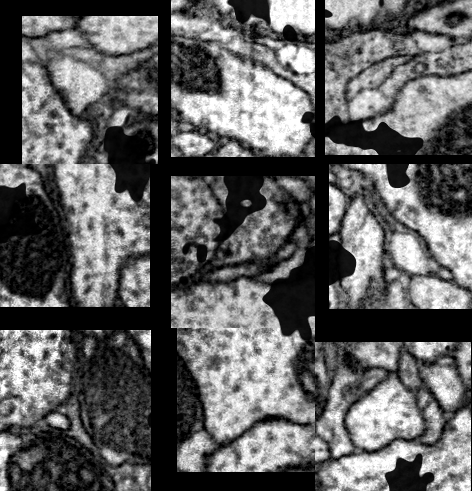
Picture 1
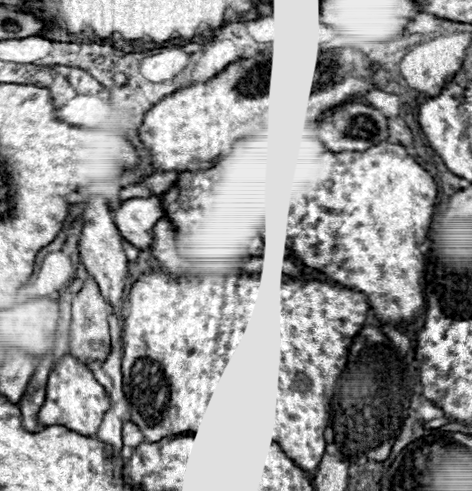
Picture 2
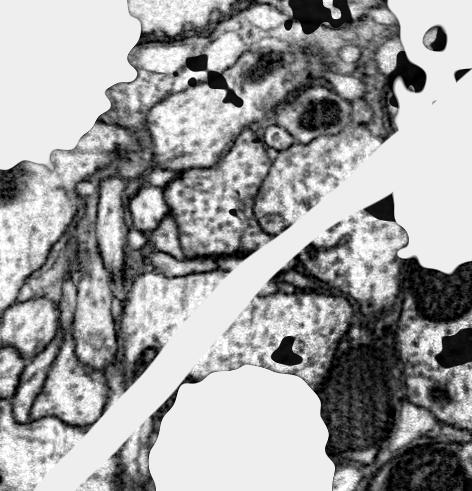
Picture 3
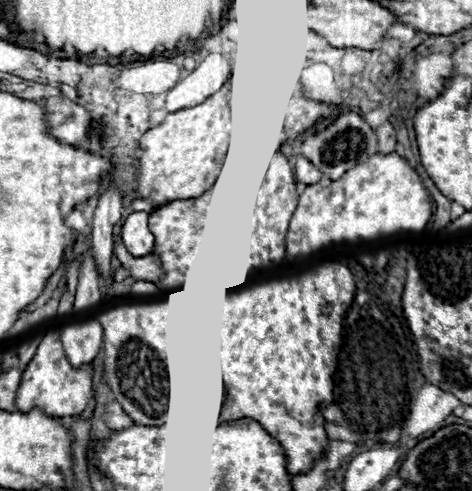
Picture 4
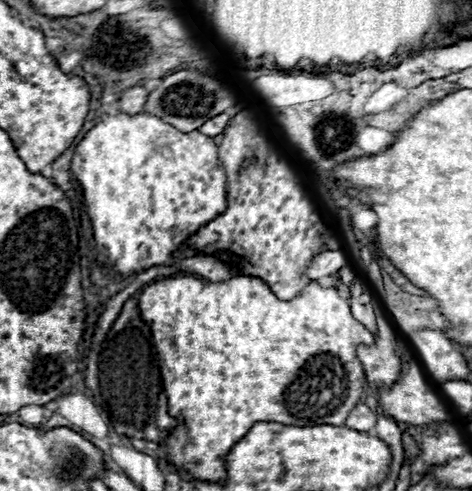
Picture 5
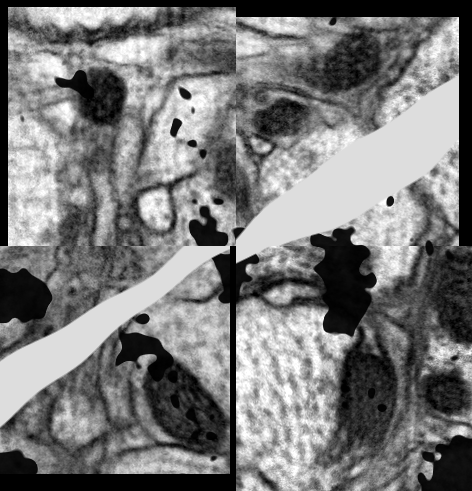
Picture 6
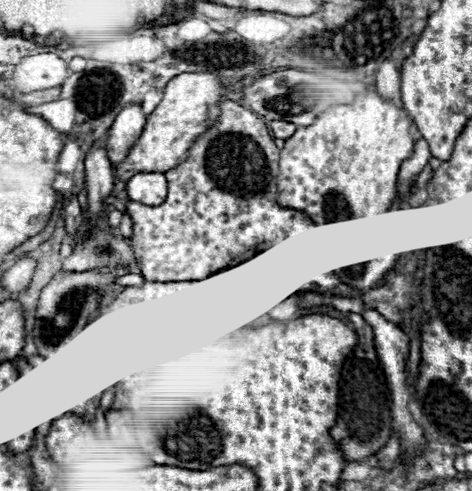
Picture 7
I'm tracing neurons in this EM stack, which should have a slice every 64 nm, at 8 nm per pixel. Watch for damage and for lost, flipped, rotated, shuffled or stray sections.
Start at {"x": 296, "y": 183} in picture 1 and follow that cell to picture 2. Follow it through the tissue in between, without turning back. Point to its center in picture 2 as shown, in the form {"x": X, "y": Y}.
{"x": 159, "y": 184}

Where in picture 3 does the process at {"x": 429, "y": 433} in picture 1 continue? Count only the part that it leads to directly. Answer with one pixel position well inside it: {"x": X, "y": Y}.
{"x": 35, "y": 373}

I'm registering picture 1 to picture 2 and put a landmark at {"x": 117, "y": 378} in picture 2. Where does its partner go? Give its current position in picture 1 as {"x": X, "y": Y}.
{"x": 337, "y": 393}

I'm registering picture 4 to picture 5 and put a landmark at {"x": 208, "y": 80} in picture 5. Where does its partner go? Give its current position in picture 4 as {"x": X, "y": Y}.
{"x": 323, "y": 123}

